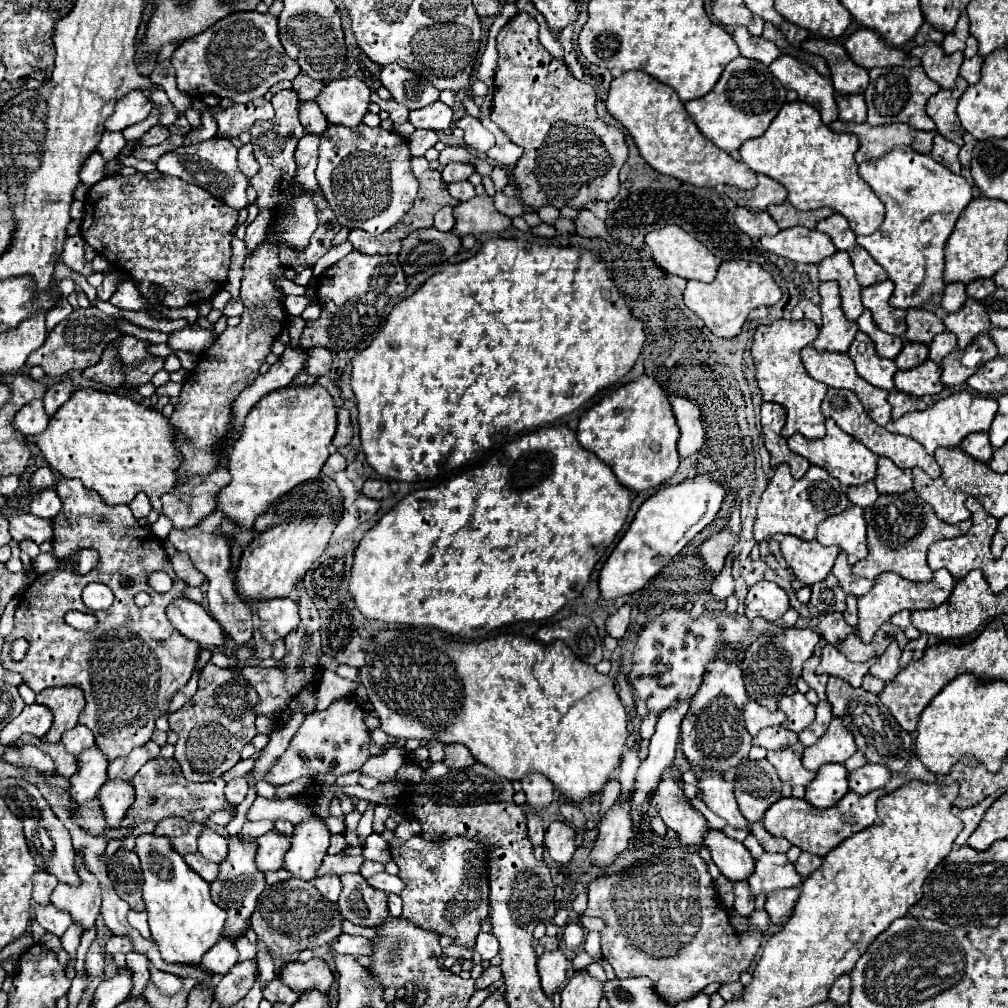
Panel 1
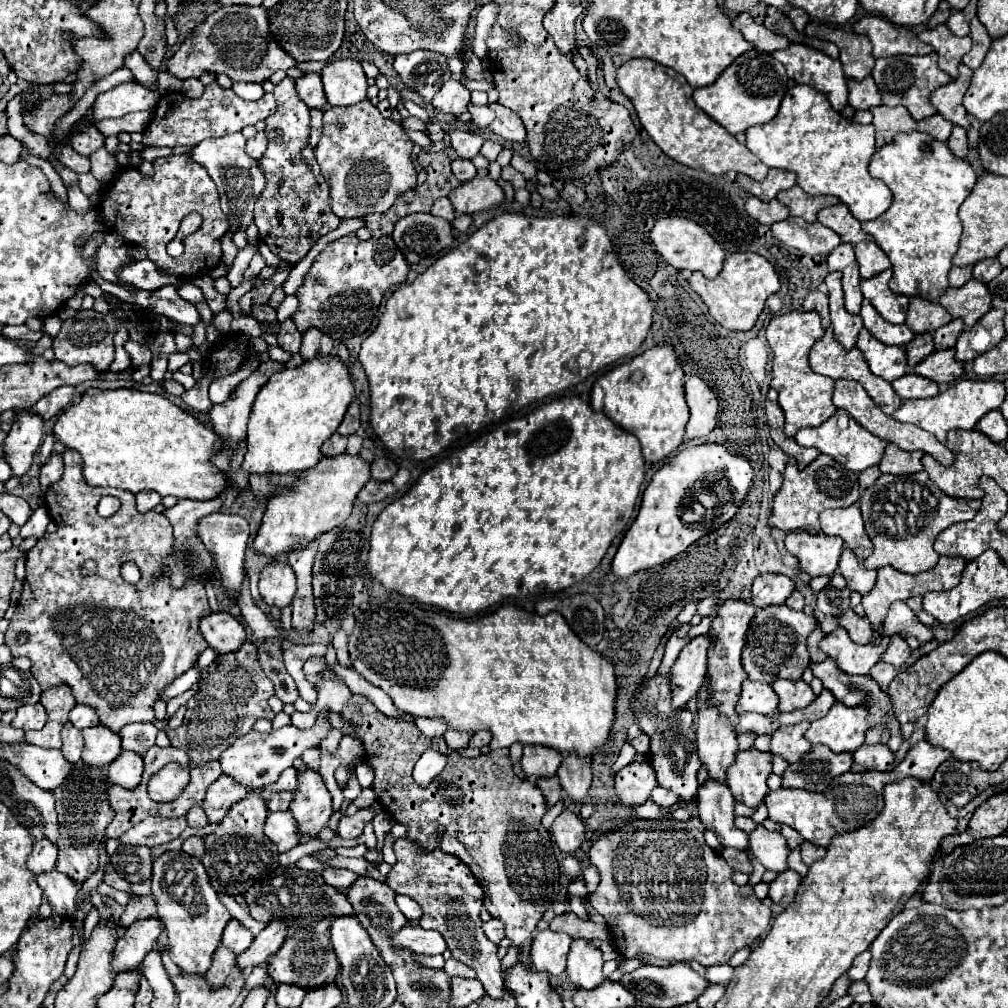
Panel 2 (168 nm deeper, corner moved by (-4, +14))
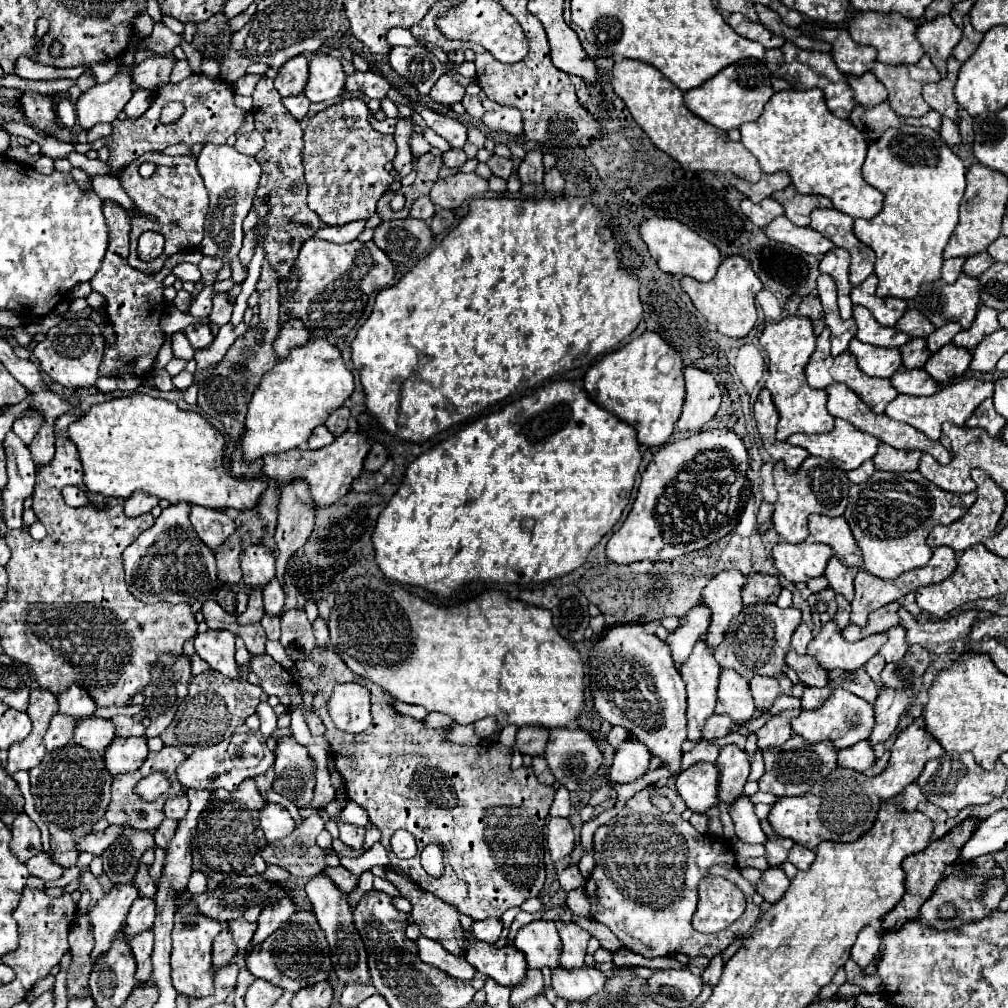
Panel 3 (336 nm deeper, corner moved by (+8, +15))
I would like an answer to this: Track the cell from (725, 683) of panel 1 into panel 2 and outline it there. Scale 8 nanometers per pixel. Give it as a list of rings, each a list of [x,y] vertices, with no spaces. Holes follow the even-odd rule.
[[[727,600],[719,606],[717,616],[711,622],[711,646],[709,646],[709,668],[707,668],[707,680],[709,680],[709,702],[719,708],[723,718],[727,718],[731,724],[739,722],[739,714],[735,714],[735,704],[739,698],[739,690],[743,680],[747,680],[747,674],[741,666],[741,650],[745,646],[745,634],[749,628],[751,618],[755,616],[755,606],[745,604],[741,600]]]

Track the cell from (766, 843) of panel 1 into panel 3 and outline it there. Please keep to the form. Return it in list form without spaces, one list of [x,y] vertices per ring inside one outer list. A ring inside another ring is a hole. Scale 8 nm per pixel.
[[[761,821],[761,827],[763,827],[763,833],[767,837],[767,841],[765,841],[765,849],[767,849],[765,859],[769,861],[769,867],[781,867],[787,861],[787,853],[795,843],[791,839],[783,839],[783,837],[775,835],[767,821]]]

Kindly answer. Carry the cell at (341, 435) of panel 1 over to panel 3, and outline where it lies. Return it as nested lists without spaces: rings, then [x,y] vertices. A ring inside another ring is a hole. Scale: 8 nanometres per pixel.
[[[339,407],[327,421],[325,421],[325,427],[337,437],[341,433],[347,431],[347,419],[349,419],[349,409],[347,407]]]

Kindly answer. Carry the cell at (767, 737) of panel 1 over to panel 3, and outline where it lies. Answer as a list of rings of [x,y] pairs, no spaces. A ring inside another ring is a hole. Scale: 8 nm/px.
[[[711,715],[707,717],[705,725],[703,725],[703,739],[717,739],[717,737],[725,737],[729,733],[729,729],[733,727],[733,721],[729,717],[723,715]]]

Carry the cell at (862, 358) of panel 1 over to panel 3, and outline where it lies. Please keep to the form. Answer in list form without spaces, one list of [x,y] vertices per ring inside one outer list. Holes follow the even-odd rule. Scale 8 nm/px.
[[[853,339],[849,351],[855,355],[859,369],[871,377],[891,377],[903,365],[899,349],[883,349]]]

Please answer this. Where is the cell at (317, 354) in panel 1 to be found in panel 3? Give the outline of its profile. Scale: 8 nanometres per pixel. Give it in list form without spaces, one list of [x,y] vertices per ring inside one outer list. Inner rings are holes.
[[[291,319],[291,321],[287,321],[287,323],[281,327],[281,331],[279,331],[279,335],[277,335],[275,343],[273,343],[273,349],[275,349],[275,353],[279,355],[279,359],[283,359],[283,357],[287,357],[287,353],[289,353],[293,347],[305,345],[307,339],[309,339],[309,333],[307,333],[307,329],[303,327],[303,323],[301,323],[299,319]]]

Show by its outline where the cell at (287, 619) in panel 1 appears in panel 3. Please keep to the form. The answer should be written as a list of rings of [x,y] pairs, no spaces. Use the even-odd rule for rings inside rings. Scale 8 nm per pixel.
[[[251,545],[241,557],[243,583],[253,589],[257,585],[267,585],[275,577],[275,557],[265,545]]]

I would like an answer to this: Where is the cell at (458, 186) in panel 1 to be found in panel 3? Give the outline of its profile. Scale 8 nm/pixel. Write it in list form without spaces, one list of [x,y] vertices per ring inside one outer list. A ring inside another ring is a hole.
[[[453,147],[443,153],[443,165],[447,165],[447,167],[461,167],[465,161],[467,161],[467,157],[465,157],[463,149]]]

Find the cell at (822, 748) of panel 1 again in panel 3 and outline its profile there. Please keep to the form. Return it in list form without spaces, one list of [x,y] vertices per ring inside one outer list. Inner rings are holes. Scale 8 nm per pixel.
[[[835,689],[831,691],[829,699],[817,707],[817,709],[803,709],[795,721],[791,721],[793,733],[801,735],[809,743],[821,743],[821,741],[831,741],[835,749],[845,749],[851,747],[863,739],[869,739],[873,731],[875,719],[873,719],[873,705],[859,699],[857,695],[845,691],[845,689]]]

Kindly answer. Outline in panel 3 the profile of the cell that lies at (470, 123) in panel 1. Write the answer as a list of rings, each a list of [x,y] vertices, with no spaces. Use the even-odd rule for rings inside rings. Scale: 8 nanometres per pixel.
[[[465,95],[461,103],[463,103],[463,107],[465,107],[465,111],[467,111],[469,117],[473,117],[473,119],[481,119],[483,117],[485,109],[483,109],[481,99],[477,95]]]

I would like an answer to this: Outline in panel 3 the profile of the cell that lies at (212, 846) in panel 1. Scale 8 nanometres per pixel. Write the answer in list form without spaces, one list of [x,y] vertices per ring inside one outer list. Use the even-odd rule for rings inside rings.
[[[183,795],[183,797],[171,797],[171,799],[167,799],[167,803],[165,803],[165,807],[163,807],[163,811],[165,811],[165,815],[167,817],[171,817],[171,819],[183,819],[185,817],[185,813],[187,813],[187,807],[189,807],[189,801],[187,801],[187,797]]]

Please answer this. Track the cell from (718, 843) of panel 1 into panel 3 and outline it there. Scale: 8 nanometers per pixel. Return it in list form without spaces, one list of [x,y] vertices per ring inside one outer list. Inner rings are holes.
[[[695,763],[677,775],[677,791],[695,813],[705,813],[717,803],[719,771],[713,763]]]

